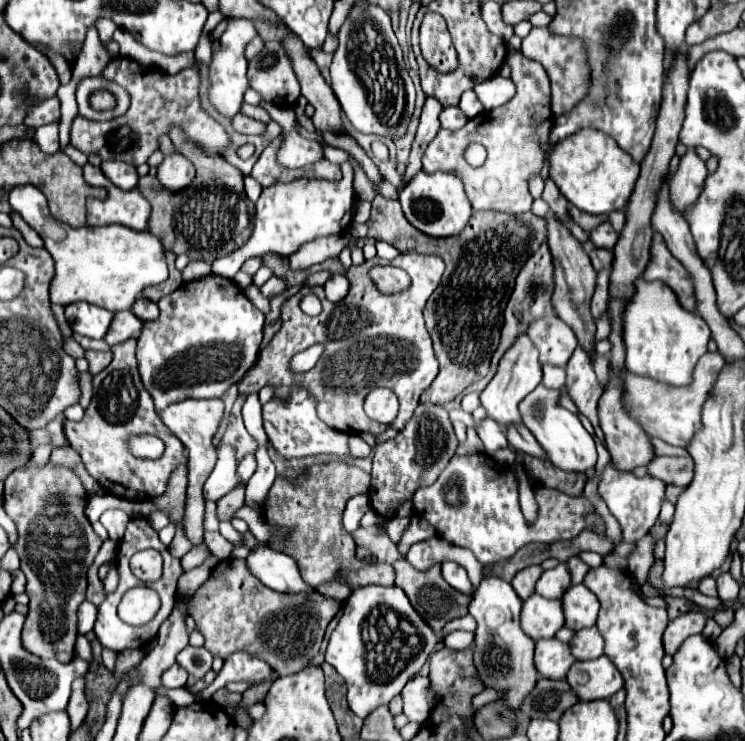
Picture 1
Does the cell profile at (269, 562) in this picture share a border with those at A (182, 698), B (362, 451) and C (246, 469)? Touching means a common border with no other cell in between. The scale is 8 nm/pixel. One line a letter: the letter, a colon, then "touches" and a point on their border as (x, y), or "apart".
A: apart
B: apart
C: apart

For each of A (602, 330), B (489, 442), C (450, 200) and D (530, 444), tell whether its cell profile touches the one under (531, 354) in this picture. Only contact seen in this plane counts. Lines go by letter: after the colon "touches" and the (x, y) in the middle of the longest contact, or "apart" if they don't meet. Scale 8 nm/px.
A: apart
B: touches (496, 421)
C: apart
D: touches (513, 424)

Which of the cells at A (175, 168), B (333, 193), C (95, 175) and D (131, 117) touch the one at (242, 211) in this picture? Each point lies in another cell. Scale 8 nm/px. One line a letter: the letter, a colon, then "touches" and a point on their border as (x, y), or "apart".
A: touches (186, 185)
B: touches (242, 243)
C: touches (148, 202)
D: touches (192, 140)

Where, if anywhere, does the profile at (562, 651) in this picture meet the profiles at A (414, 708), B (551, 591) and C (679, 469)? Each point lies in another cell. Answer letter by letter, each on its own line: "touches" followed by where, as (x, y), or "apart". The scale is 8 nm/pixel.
A: apart
B: apart
C: apart

